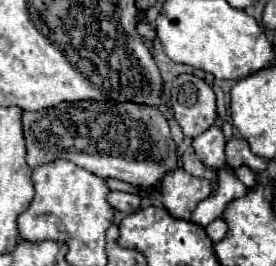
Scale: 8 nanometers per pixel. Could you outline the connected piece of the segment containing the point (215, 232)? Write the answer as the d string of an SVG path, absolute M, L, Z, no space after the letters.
M218 218L218 220L214 220L210 226L206 226L206 234L208 234L210 240L216 244L216 242L220 242L220 240L226 238L228 226L226 226L226 222L224 222L222 218Z

